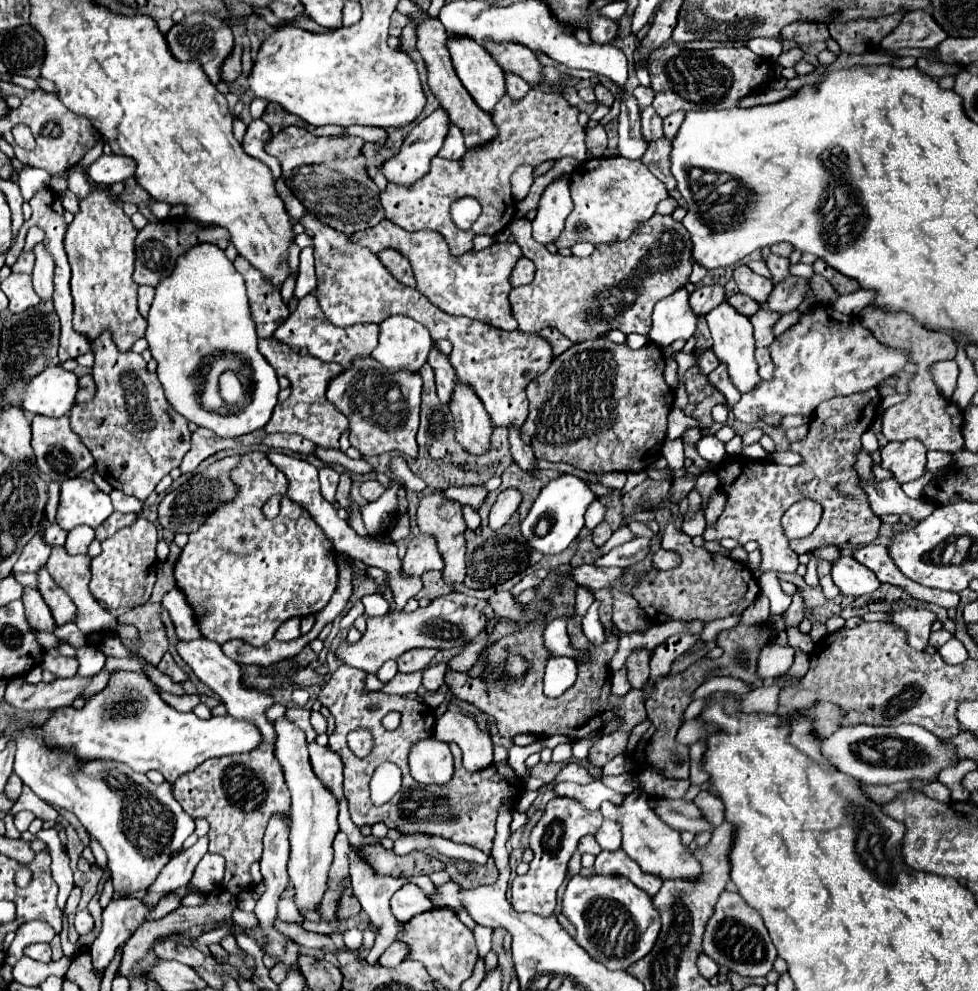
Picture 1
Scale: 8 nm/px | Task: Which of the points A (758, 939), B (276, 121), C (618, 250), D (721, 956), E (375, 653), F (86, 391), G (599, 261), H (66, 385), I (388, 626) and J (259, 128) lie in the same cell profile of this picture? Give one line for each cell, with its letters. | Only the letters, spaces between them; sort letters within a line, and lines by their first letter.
A D
B
C G
E I
F
H
J

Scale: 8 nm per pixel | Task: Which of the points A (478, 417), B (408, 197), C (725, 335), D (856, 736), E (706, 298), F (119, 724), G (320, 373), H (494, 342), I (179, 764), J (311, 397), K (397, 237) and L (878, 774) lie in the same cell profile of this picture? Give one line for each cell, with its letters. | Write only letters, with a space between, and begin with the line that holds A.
A
B
C
D L
E
F I
G J
H
K

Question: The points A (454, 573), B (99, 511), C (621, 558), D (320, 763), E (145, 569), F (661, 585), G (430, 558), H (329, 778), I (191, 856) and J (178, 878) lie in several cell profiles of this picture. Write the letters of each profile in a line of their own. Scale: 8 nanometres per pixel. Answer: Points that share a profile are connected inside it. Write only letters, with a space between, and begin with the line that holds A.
A
B
C
D H
E
F
G
I J

